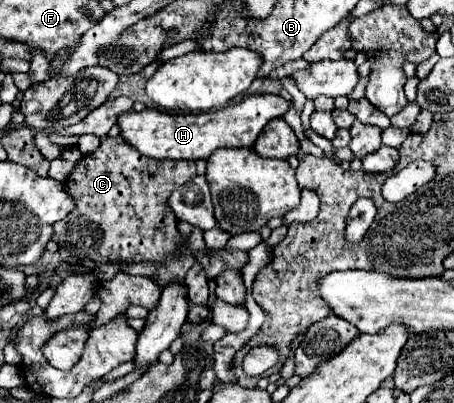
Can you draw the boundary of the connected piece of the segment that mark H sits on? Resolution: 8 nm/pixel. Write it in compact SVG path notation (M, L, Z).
M247 95L237 105L189 115L171 115L159 109L127 111L117 119L121 137L141 155L153 159L209 159L221 147L253 147L261 129L275 117L283 117L289 103L279 95Z

